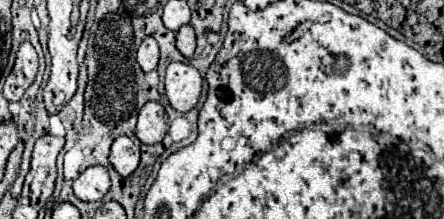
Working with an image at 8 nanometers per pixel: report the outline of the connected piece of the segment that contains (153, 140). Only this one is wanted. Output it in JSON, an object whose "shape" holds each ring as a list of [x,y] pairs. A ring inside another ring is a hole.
{"shape":[[[146,102],[138,114],[136,138],[142,144],[158,144],[168,132],[168,116],[160,102]]]}

